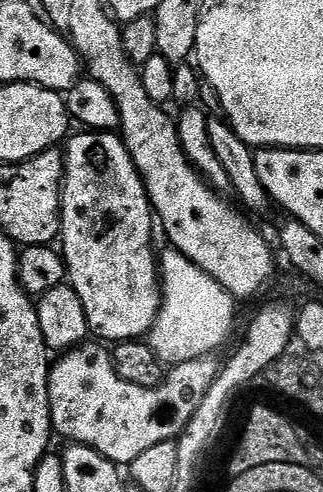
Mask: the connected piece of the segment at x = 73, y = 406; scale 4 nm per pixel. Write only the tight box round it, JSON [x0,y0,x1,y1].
[49,342,219,466]

